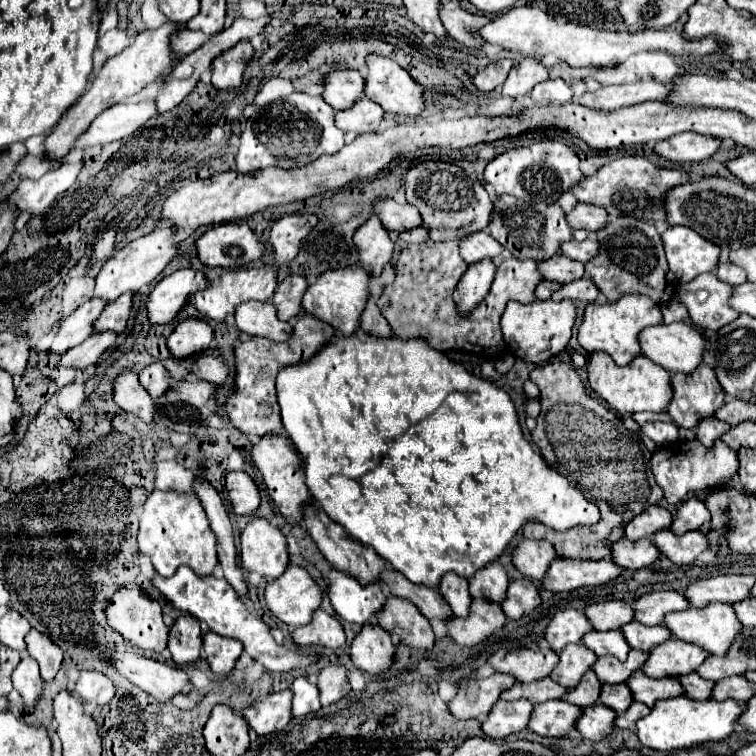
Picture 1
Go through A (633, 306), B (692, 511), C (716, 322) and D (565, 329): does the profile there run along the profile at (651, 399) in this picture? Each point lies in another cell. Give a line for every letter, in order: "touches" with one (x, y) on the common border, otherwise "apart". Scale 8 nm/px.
A: touches (612, 357)
B: apart
C: apart
D: apart

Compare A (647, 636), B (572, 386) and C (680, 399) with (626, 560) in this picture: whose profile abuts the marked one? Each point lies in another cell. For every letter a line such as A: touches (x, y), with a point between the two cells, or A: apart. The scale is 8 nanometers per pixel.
A: apart
B: touches (613, 544)
C: apart

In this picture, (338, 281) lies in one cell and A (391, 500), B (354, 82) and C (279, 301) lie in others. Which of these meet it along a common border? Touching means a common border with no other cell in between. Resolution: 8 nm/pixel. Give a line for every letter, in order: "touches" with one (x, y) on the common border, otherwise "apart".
A: touches (347, 336)
B: apart
C: touches (303, 296)

